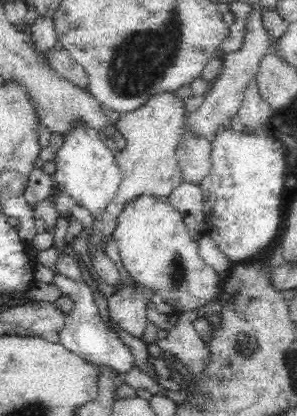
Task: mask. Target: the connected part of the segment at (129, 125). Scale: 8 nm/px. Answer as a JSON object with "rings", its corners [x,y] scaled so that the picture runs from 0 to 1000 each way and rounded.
{"rings":[[[582,219],[529,224],[468,262],[404,274],[391,308],[414,322],[424,351],[418,361],[387,368],[387,382],[391,394],[407,404],[411,428],[374,493],[360,493],[360,500],[343,507],[337,529],[316,531],[320,550],[333,555],[300,565],[316,594],[347,596],[340,570],[360,570],[387,555],[397,517],[421,493],[485,466],[529,478],[566,478],[572,464],[613,438],[613,411],[593,380],[593,358],[630,315],[623,308],[630,276],[616,233]]]}

